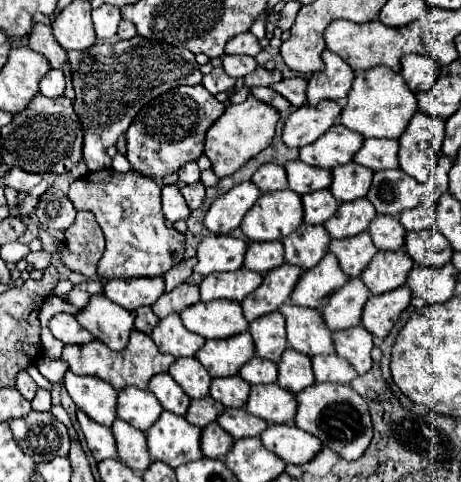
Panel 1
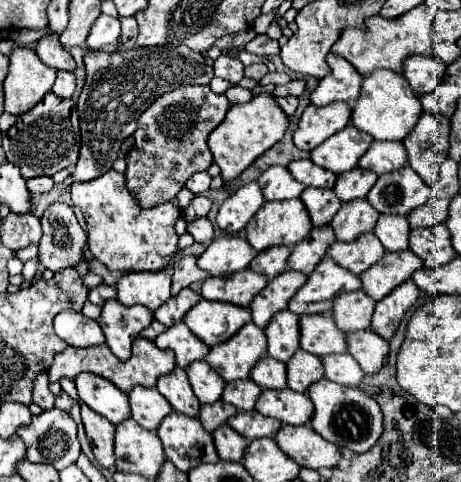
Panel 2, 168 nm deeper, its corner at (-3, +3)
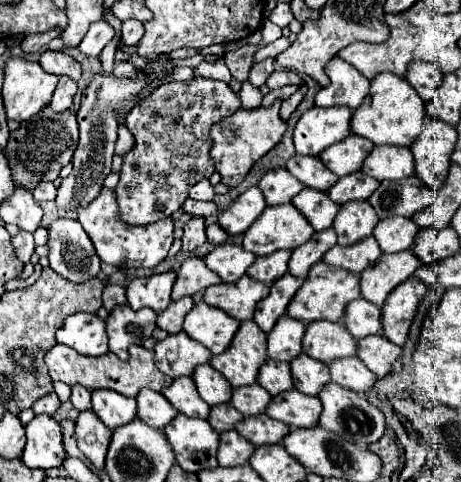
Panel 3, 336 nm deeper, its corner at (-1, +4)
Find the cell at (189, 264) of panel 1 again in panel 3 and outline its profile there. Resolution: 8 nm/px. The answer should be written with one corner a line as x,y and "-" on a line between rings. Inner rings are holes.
189,256
177,270
177,280
175,280
171,298
179,300
183,296
193,296
195,292
205,290
207,286
219,284
219,282
221,278
215,272
211,272
201,258

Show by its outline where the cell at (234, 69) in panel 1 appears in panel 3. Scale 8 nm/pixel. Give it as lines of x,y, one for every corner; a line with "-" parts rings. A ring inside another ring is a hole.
267,58
267,60
263,60
263,62
253,64
253,66
251,66
251,72
249,72
249,82
251,82
253,86
257,86
257,88
263,86
265,80
269,78
269,74
275,70
273,64
275,64
273,58

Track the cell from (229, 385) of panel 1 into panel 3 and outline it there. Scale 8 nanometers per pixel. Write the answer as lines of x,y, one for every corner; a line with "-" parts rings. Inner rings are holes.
259,384
237,386
237,388
233,388
231,406
237,408
243,416
255,416
265,410
269,400
271,400
271,394
265,392

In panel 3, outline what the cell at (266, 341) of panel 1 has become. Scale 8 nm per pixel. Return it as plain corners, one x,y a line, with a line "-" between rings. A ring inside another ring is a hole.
283,314
279,322
269,332
269,358
279,362
289,362
301,352
301,338
305,332
305,324

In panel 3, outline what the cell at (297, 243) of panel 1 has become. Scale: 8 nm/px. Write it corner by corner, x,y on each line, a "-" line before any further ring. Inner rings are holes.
327,228
321,232
315,232
313,238
309,242
305,242
303,246
299,246
297,250
293,250
291,260
289,260
289,272
297,278
305,278
309,268
319,262
323,258
323,254
335,246
337,238
335,238
335,230

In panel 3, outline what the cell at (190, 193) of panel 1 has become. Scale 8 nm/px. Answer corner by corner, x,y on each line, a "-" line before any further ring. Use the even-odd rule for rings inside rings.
193,216
185,228
183,228
183,250
195,250
197,246
201,246
207,238
205,238
205,218
203,216

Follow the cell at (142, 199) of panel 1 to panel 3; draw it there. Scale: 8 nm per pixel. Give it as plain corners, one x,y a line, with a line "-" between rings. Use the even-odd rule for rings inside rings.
111,188
101,190
101,194
89,202
89,206
77,208
79,222
91,238
97,256
105,264
113,264
117,268
153,268
163,262
173,244
173,218
163,218
161,222
153,222
149,226
125,226
117,214
117,198

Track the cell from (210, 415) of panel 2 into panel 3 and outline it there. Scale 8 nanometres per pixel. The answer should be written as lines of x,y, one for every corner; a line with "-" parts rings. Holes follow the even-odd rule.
221,404
221,406
213,406
211,412
209,412
209,424
213,426
213,430
217,430
219,434
221,432
227,432
235,426
235,422
239,422
243,418
241,412
237,412
233,406
229,404

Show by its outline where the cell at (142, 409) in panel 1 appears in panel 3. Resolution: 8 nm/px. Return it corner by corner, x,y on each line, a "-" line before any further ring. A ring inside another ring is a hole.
139,390
137,394
137,418
141,418
151,428
165,428
171,418
177,416
177,410
167,402
161,392

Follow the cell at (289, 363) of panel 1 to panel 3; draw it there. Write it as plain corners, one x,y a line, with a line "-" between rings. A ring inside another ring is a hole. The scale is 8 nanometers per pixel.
305,352
291,360
291,374
295,388
309,396
317,396
317,392
331,380
327,364
307,356

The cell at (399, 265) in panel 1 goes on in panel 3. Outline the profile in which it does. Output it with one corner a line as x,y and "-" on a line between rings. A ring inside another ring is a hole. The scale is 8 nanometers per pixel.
411,252
381,254
381,258
361,272
361,296
377,306
383,306
387,294
421,266
421,260

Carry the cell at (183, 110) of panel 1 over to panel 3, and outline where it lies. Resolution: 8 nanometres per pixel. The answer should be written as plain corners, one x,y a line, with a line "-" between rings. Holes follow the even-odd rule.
195,76
185,82
161,84
139,106
135,106
125,120
125,126
135,136
135,146
123,156
121,180
115,188
121,220
127,224
149,224
175,214
181,208
181,204
189,198
191,186
197,184
201,178
209,178
215,170
213,158
209,156
211,126
221,118
231,116
239,108
239,96
227,84
201,76

